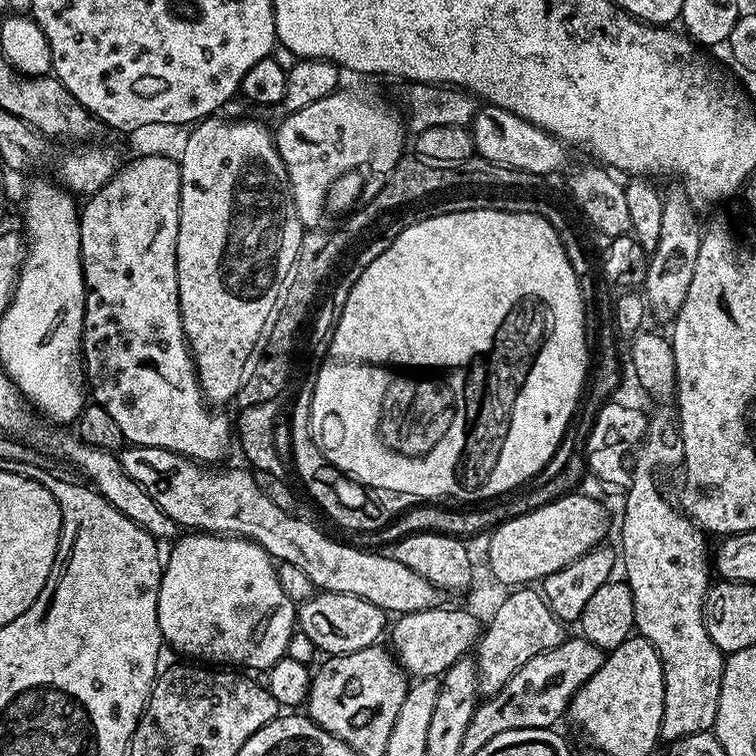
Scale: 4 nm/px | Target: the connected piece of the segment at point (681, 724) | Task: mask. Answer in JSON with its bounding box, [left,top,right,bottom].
[618,404,726,742]

